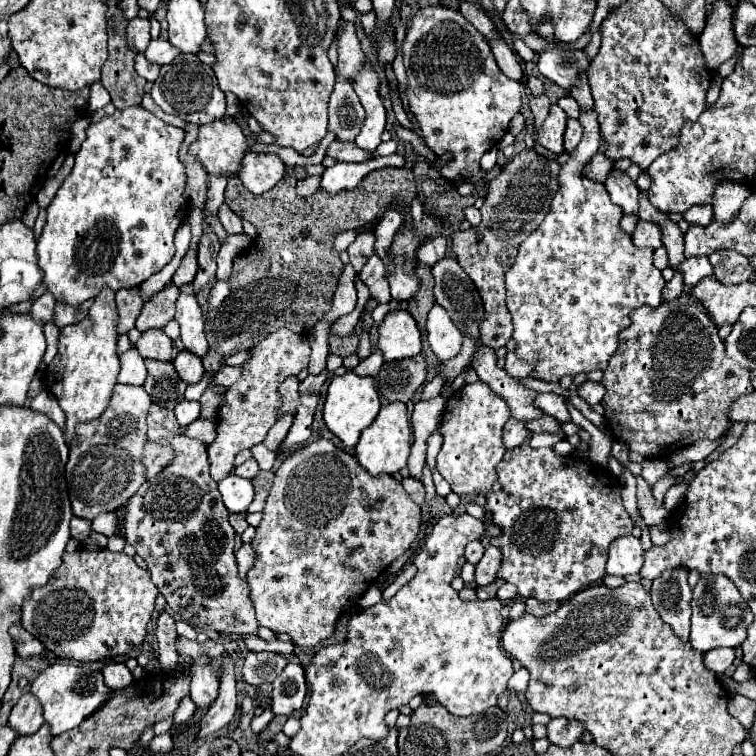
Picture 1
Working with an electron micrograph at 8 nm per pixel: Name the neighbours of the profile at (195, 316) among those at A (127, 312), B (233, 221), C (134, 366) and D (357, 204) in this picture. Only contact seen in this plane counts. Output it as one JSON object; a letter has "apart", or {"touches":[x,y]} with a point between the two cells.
{"A":"apart","B":"apart","C":"apart","D":{"touches":[206,339]}}

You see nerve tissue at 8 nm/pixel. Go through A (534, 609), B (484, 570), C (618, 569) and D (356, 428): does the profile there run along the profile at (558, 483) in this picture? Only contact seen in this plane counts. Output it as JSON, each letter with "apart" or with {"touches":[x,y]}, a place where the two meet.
{"A":{"touches":[542,600]},"B":{"touches":[501,558]},"C":{"touches":[609,547]},"D":"apart"}

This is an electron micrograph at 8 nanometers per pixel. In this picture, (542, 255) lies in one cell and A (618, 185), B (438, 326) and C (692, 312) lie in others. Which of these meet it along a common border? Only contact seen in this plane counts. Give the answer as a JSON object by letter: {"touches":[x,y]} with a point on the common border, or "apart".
{"A":{"touches":[611,199]},"B":"apart","C":{"touches":[628,326]}}

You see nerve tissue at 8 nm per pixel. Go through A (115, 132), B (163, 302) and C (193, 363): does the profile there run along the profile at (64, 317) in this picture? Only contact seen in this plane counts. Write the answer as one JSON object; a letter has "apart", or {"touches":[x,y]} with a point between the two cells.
{"A":{"touches":[74,306]},"B":"apart","C":"apart"}

